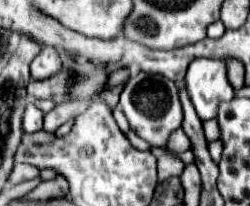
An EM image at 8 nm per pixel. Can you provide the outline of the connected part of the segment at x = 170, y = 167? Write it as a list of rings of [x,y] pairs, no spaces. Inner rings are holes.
[[[163,154],[159,158],[159,180],[167,180],[171,176],[181,176],[183,168],[185,168],[185,164],[181,162],[181,158],[177,158],[173,154]]]

